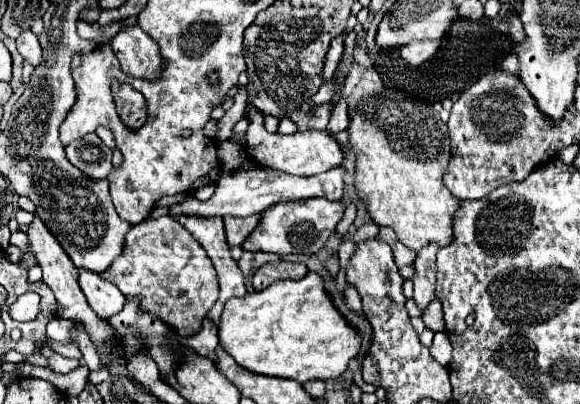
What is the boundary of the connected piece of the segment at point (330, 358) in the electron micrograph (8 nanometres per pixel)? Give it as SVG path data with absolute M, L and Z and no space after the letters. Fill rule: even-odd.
M308 273L300 281L278 281L260 293L248 293L248 297L232 297L222 313L218 337L220 345L228 349L228 353L248 371L294 379L298 383L316 381L316 379L332 379L340 377L348 363L360 353L362 333L354 325L346 321L346 317L336 309L330 293L324 289L324 277L318 273Z

